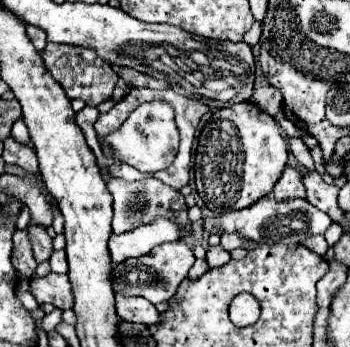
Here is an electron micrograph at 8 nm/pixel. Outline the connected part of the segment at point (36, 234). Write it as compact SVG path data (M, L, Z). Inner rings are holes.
M30 226L28 232L30 232L30 238L32 238L32 250L34 250L36 262L40 264L40 262L48 260L50 254L52 254L52 238L40 226Z

